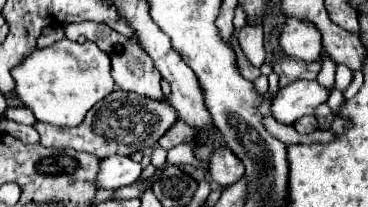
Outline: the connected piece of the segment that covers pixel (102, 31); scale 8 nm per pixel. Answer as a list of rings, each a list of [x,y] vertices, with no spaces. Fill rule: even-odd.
[[[94,21],[66,25],[64,33],[72,41],[76,41],[80,35],[84,35],[88,41],[94,41],[112,59],[112,77],[114,77],[114,81],[120,89],[134,91],[142,97],[150,97],[150,99],[156,99],[156,101],[166,101],[166,95],[162,93],[162,87],[160,87],[162,75],[156,69],[150,55],[138,43],[132,43],[126,37],[120,37],[120,33],[116,33],[114,29],[108,29],[108,25],[100,25],[100,23],[94,23]]]

